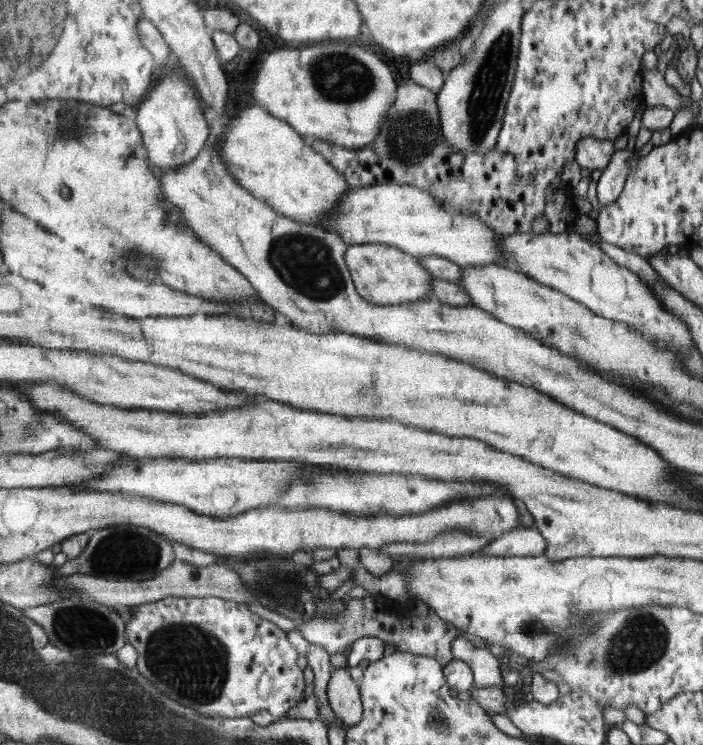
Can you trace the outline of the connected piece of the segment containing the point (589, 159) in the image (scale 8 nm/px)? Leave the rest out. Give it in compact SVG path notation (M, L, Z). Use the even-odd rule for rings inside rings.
M584 138L578 146L576 162L584 169L590 171L603 171L611 163L615 155L611 141L601 141L594 138Z

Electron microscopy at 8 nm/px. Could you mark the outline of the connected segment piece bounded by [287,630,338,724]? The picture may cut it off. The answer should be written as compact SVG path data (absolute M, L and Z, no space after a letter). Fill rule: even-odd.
M290 630L287 634L288 641L294 645L299 655L304 655L307 658L308 666L314 671L314 695L317 696L319 713L322 721L330 724L338 719L327 700L327 684L332 675L330 664L330 653L324 650L321 646L310 645L299 631Z

